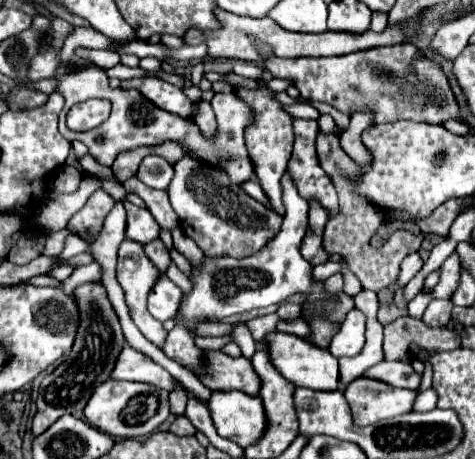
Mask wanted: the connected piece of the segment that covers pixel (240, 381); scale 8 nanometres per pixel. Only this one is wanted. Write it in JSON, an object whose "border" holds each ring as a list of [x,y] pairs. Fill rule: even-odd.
{"border":[[[206,351],[204,363],[208,363],[208,367],[204,367],[204,375],[200,375],[200,381],[212,391],[238,389],[252,397],[260,395],[262,381],[250,359],[232,359],[222,351]]]}

